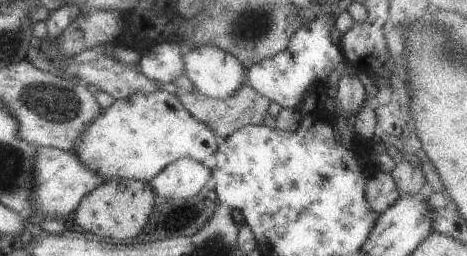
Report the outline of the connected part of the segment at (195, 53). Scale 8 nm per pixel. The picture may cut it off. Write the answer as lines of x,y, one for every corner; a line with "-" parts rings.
216,46
188,49
183,64
194,89
206,97
225,100
244,86
243,65

